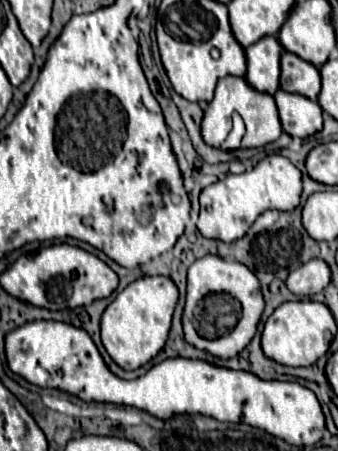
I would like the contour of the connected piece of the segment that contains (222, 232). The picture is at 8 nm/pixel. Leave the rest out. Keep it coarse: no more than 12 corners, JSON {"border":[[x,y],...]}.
{"border":[[270,154],[200,194],[198,230],[234,242],[294,210],[302,172]]}

